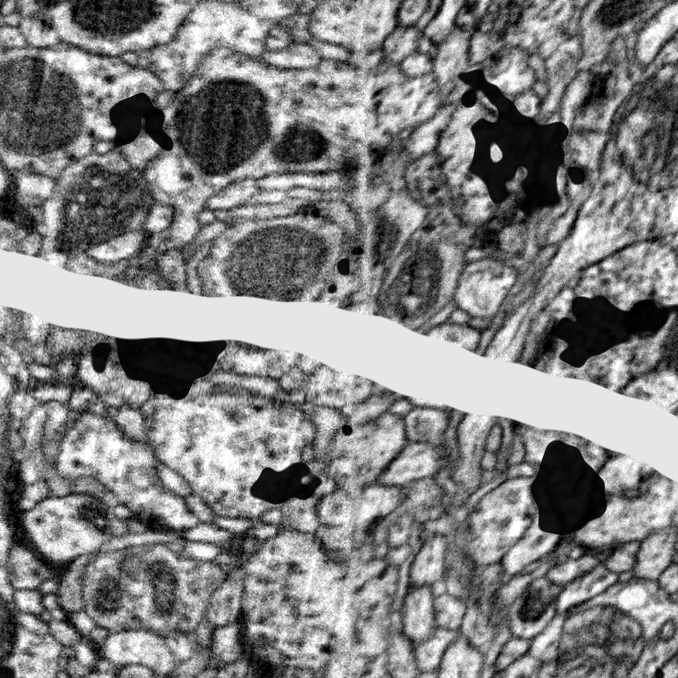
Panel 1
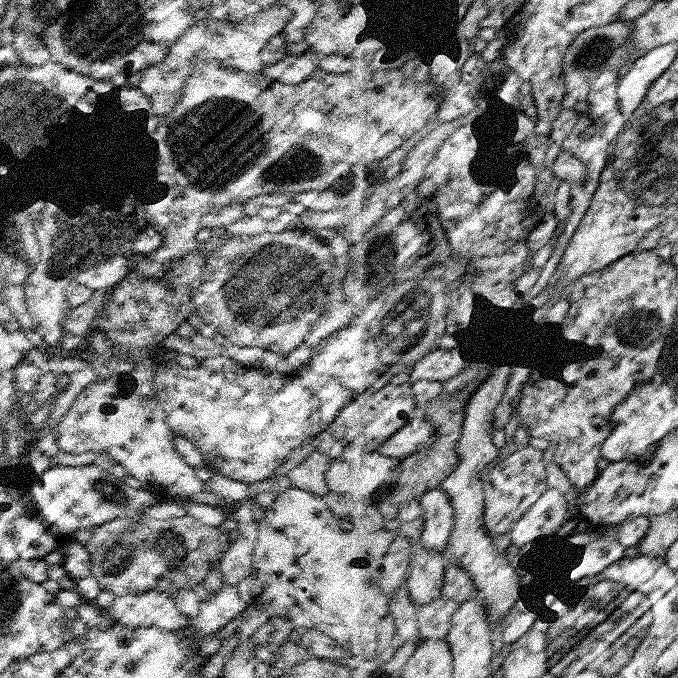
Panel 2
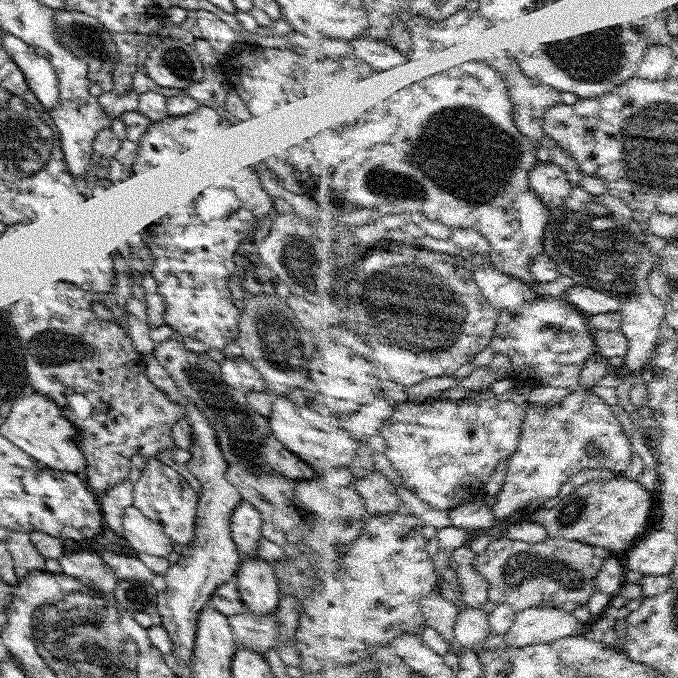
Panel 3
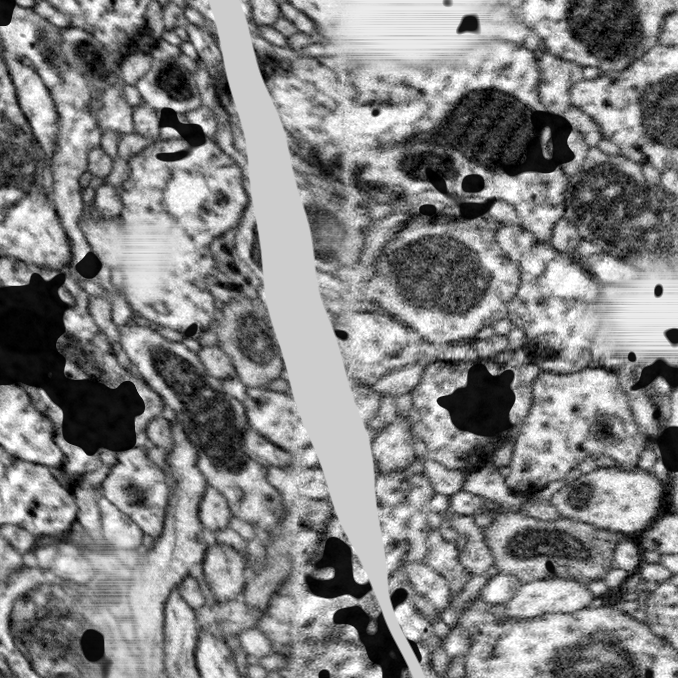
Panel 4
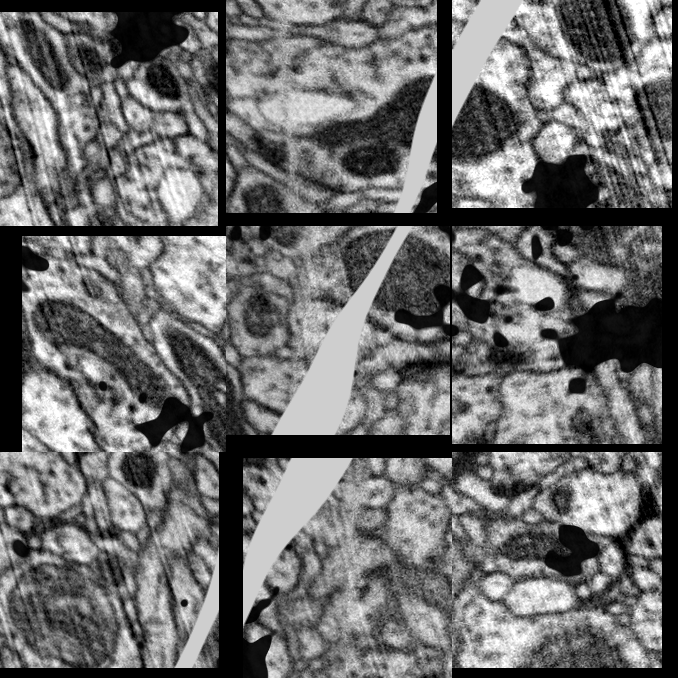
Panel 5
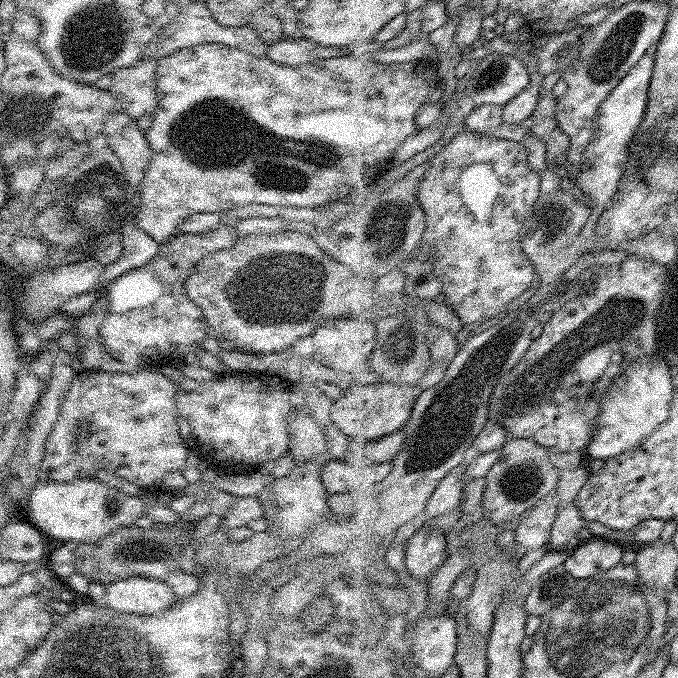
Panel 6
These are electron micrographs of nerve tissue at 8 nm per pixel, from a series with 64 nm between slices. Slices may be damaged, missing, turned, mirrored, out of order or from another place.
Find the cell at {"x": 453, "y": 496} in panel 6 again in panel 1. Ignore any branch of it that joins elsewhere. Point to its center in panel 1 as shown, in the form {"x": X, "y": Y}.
{"x": 427, "y": 567}

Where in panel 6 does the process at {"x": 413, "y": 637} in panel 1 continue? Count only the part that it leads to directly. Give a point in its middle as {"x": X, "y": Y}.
{"x": 424, "y": 553}

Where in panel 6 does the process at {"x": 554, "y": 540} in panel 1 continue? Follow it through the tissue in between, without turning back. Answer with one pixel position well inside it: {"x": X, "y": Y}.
{"x": 533, "y": 531}

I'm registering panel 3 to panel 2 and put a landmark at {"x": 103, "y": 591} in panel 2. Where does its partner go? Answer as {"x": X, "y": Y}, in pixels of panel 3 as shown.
{"x": 581, "y": 608}

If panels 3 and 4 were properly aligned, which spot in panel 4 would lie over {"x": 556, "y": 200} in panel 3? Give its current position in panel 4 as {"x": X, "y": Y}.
{"x": 573, "y": 168}

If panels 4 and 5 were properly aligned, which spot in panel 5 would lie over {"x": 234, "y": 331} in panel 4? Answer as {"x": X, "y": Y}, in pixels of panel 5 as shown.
{"x": 239, "y": 302}

